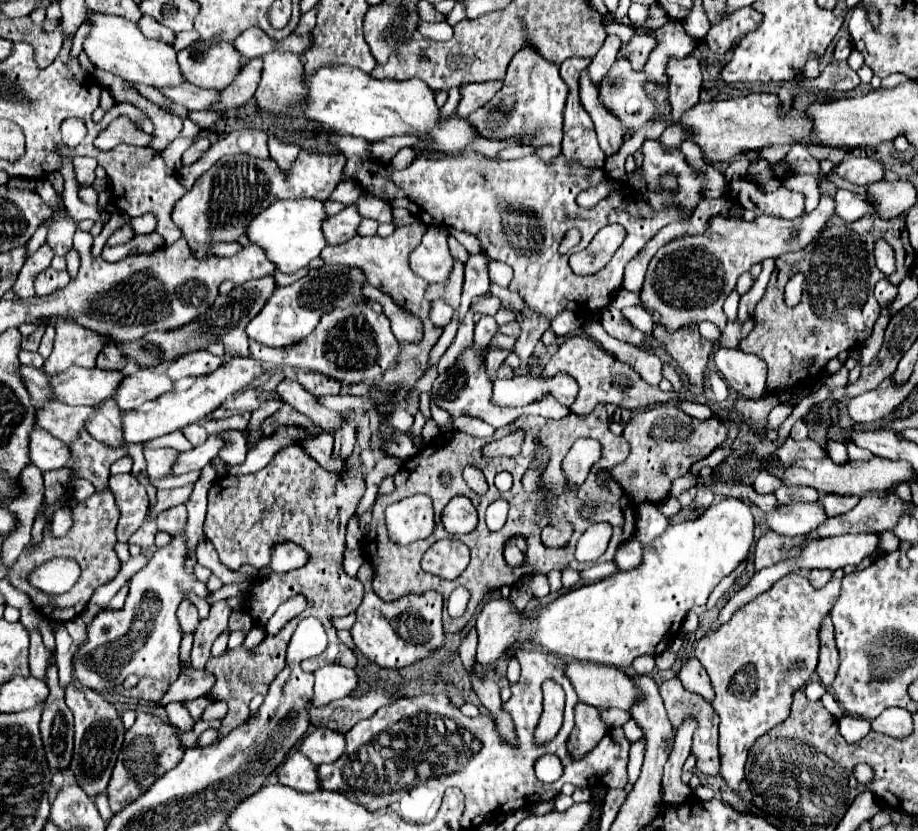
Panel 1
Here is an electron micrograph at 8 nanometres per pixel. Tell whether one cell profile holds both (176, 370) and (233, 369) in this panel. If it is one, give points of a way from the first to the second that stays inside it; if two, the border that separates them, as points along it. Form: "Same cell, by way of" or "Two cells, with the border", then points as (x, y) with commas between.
Two cells, with the border (173, 381), (178, 381), (185, 377), (210, 375), (212, 372), (215, 372), (221, 365)

